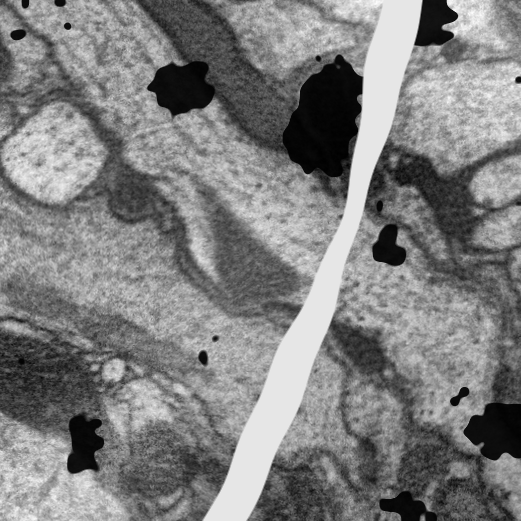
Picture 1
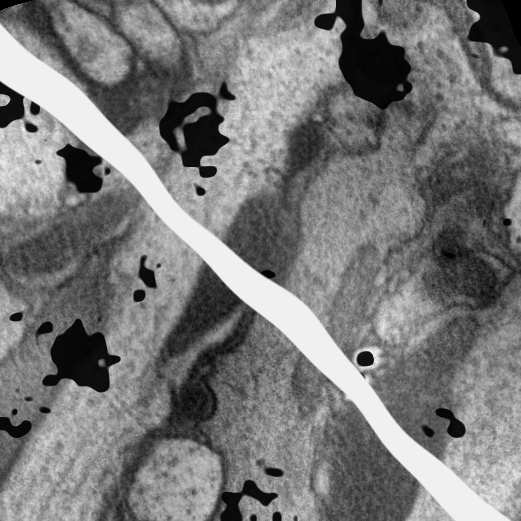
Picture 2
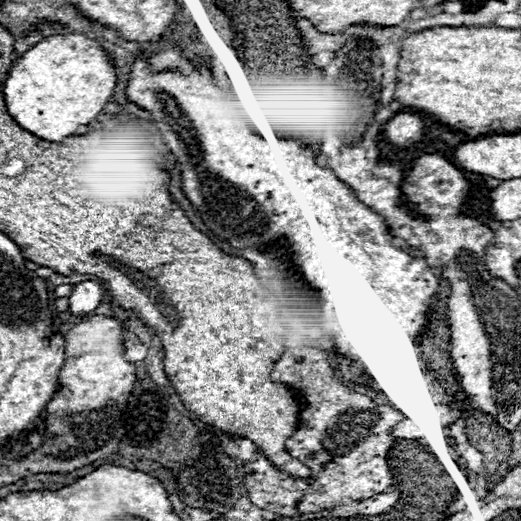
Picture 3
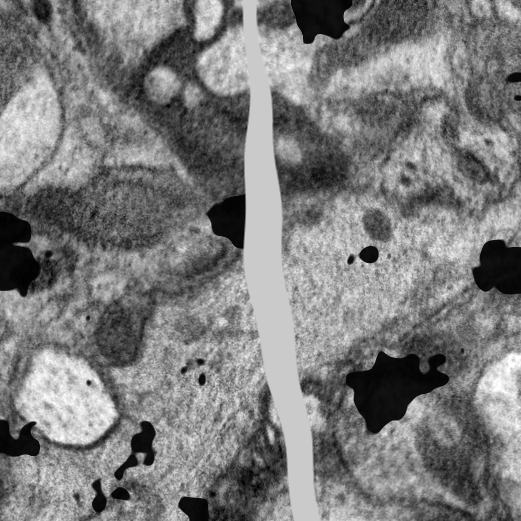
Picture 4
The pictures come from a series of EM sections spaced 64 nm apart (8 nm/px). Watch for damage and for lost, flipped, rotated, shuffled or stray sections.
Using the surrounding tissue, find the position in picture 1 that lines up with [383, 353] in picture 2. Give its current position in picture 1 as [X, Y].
[111, 384]

